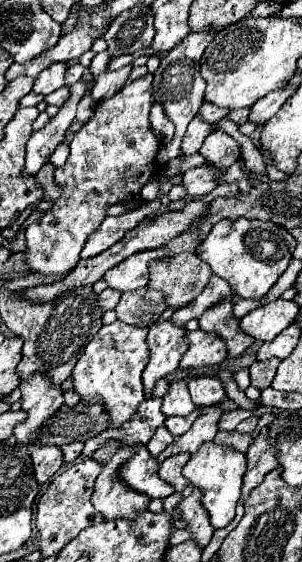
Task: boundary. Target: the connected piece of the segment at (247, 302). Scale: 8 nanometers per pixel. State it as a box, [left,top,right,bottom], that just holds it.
[234,297,262,319]

